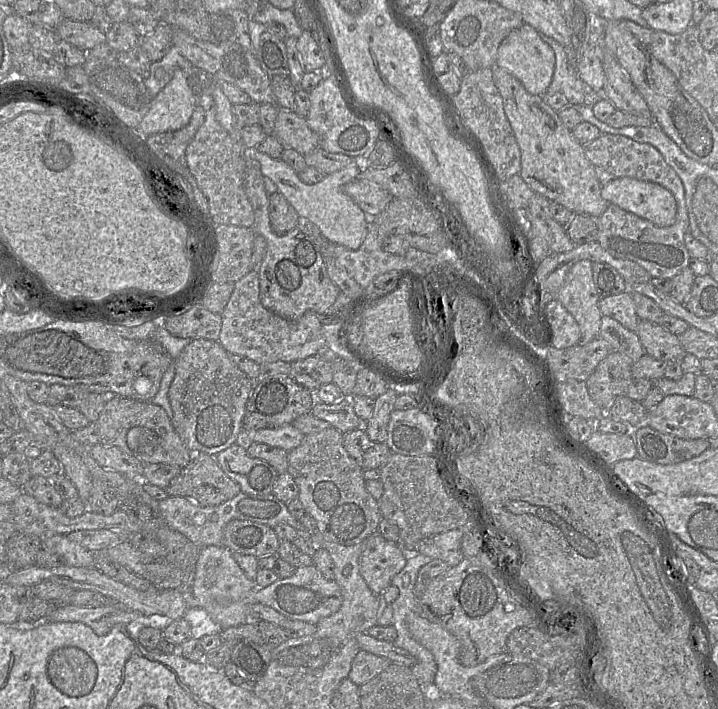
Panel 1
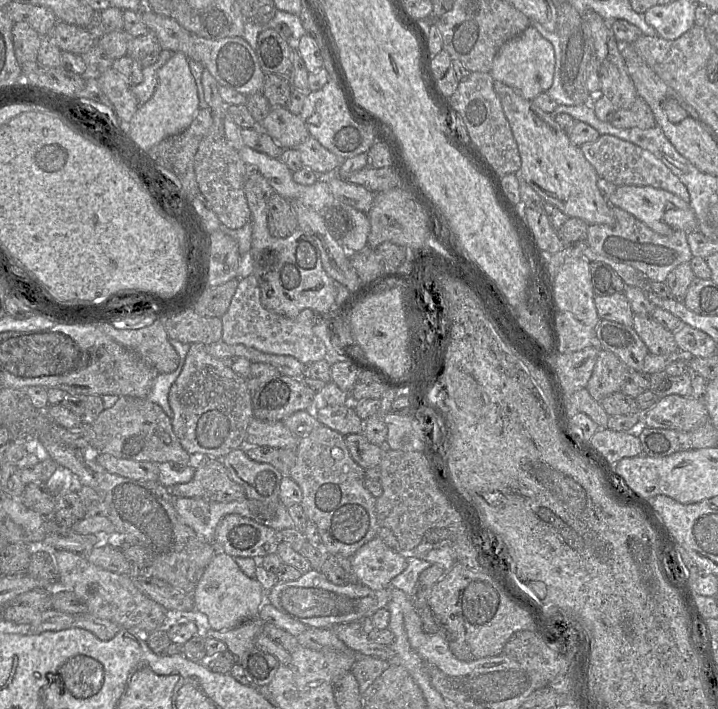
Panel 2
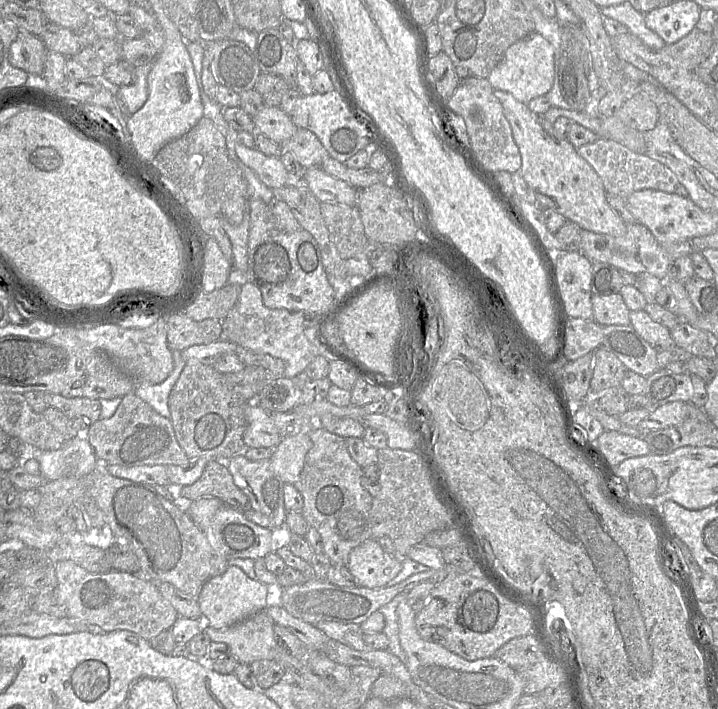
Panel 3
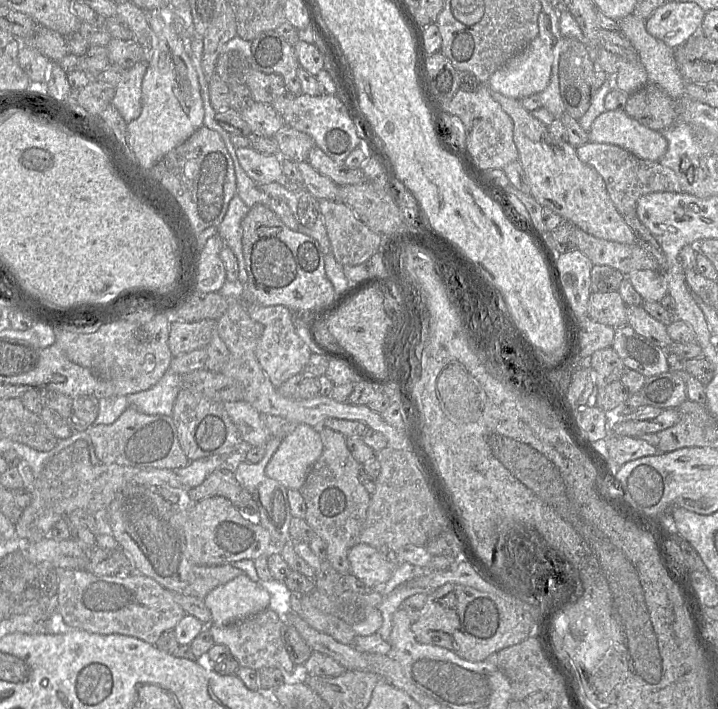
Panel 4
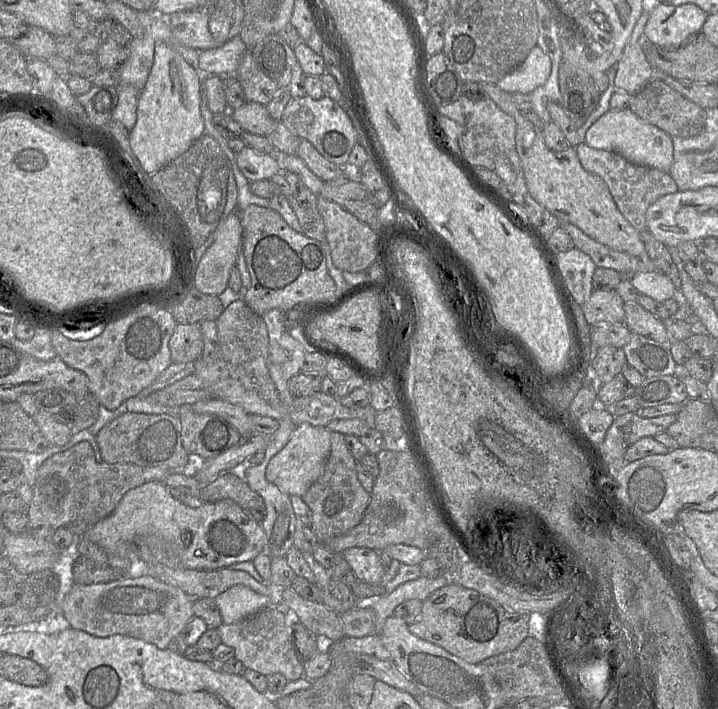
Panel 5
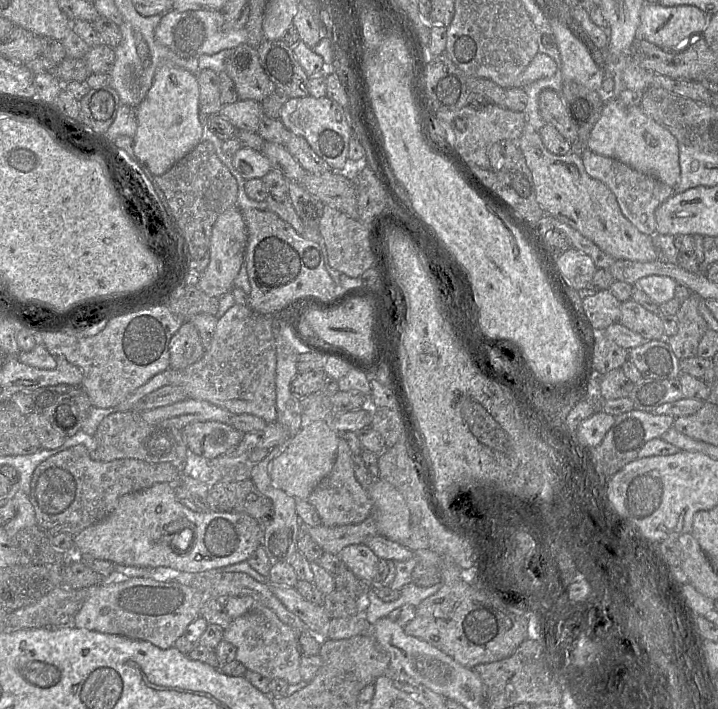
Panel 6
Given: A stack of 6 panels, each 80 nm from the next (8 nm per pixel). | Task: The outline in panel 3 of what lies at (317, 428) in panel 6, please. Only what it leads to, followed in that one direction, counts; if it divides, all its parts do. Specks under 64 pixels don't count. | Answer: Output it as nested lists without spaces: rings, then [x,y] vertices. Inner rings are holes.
[[[299,433],[281,440],[270,458],[271,470],[284,483],[294,484],[299,480],[305,457],[312,447],[309,433]]]

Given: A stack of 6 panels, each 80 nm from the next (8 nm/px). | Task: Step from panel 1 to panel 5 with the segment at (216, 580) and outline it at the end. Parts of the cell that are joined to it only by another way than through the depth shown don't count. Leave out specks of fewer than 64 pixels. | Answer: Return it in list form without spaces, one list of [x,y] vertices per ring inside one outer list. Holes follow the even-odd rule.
[[[235,585],[214,599],[220,610],[222,624],[238,622],[270,606],[268,596],[258,594],[243,585]]]

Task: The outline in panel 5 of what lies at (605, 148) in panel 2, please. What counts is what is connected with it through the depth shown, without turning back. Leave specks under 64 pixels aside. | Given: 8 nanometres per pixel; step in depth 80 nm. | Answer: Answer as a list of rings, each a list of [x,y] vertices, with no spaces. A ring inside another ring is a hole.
[[[584,143],[577,145],[575,151],[583,169],[599,176],[606,183],[619,211],[639,232],[647,228],[646,212],[648,207],[658,198],[679,191],[669,173],[633,164],[617,153],[594,149]]]

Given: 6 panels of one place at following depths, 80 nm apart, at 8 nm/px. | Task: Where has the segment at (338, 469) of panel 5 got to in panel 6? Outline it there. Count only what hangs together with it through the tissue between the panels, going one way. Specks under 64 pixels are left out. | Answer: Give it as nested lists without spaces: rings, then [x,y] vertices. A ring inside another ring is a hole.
[[[340,435],[336,460],[331,472],[315,487],[307,499],[316,509],[323,526],[359,524],[371,516],[371,499],[368,490],[365,490],[355,477],[352,457],[353,453],[347,441]]]

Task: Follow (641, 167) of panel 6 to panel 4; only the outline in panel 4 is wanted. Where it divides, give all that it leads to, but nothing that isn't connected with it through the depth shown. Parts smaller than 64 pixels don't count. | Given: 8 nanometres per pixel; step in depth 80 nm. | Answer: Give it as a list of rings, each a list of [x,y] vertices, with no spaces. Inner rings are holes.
[[[624,110],[600,114],[592,123],[588,136],[589,142],[615,145],[652,162],[659,162],[668,148],[661,132],[641,125]]]

